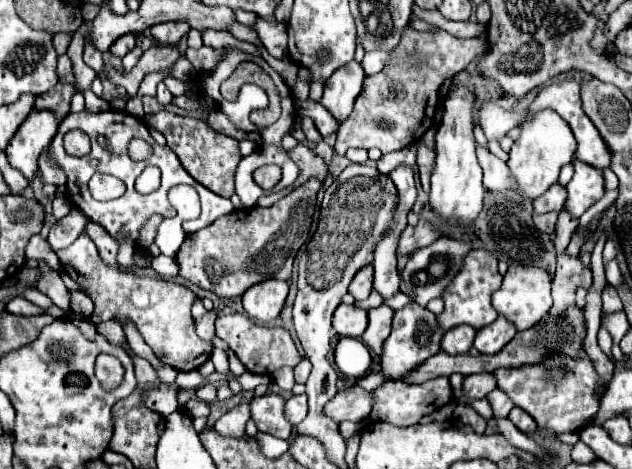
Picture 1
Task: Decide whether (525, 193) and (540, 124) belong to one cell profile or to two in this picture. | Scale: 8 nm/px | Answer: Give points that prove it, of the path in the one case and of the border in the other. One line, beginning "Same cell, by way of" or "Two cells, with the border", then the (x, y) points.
Same cell, by way of (533, 159)

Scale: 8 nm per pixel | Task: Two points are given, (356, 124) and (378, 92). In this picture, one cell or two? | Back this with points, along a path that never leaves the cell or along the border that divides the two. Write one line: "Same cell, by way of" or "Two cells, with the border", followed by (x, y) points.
Same cell, by way of (372, 112)

